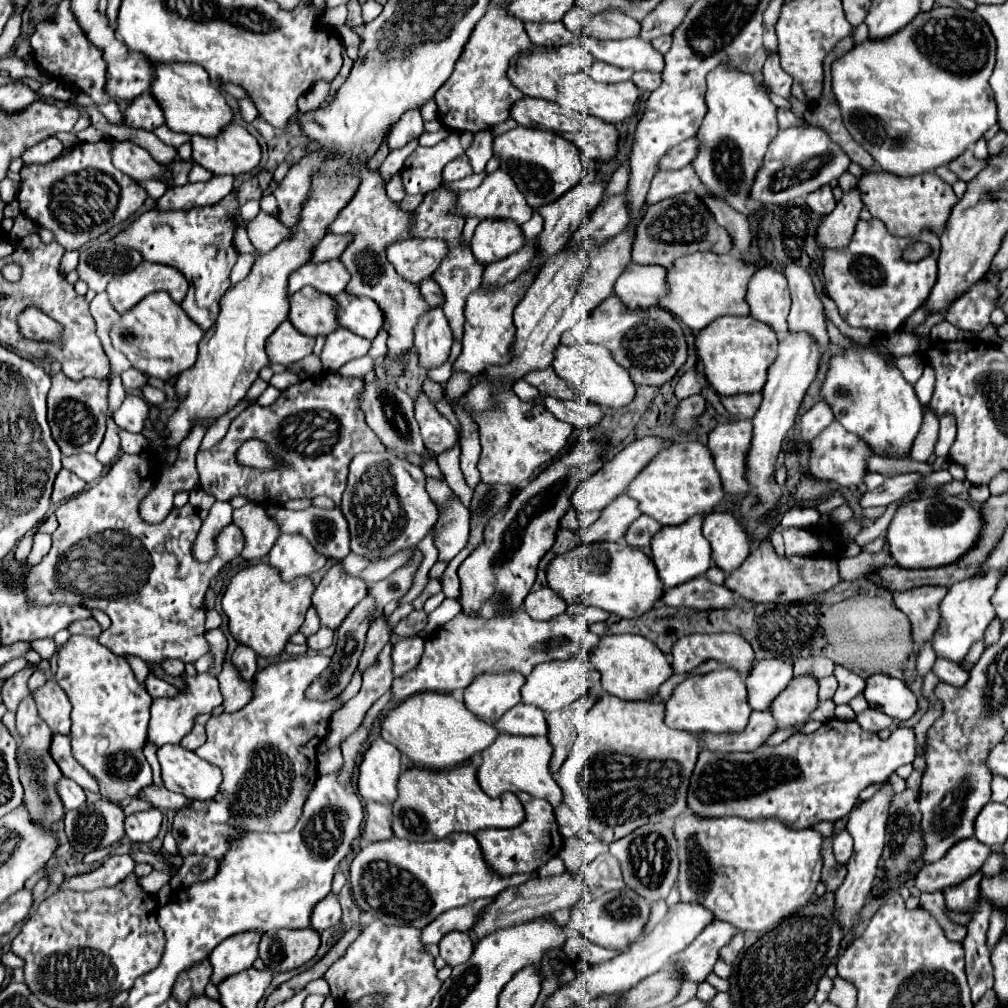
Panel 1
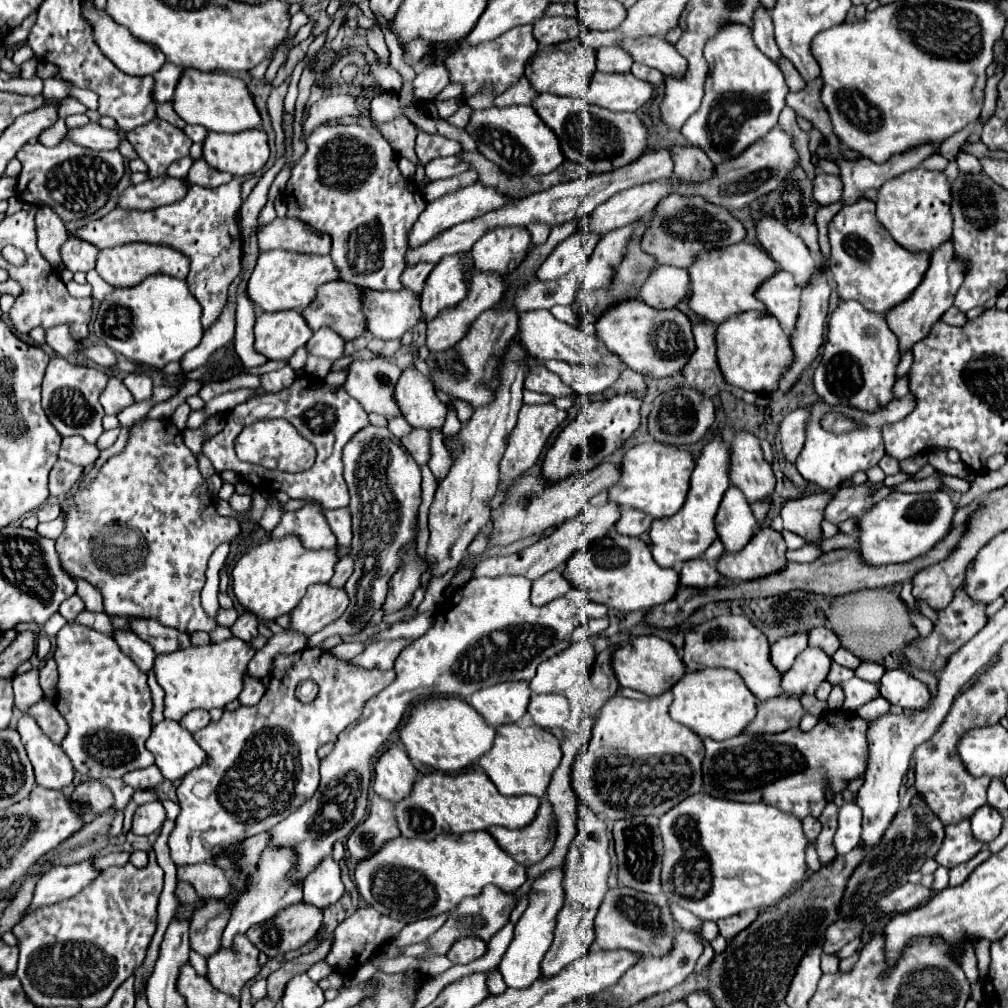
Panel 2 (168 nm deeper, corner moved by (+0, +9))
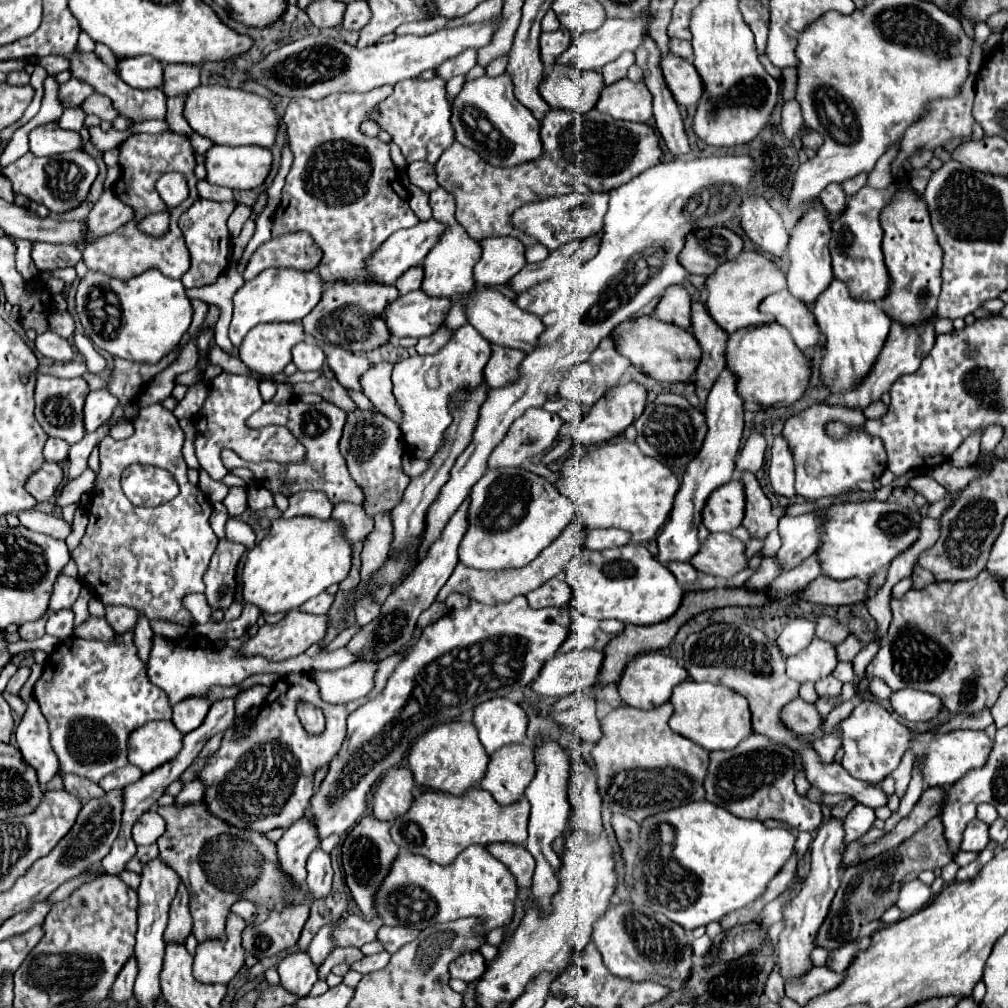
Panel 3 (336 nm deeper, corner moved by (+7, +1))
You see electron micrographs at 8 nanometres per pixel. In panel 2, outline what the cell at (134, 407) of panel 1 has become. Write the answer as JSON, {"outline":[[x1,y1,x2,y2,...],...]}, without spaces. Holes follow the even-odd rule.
{"outline":[[116,376,110,378,108,386,104,388,104,392,102,392,102,396,100,396,100,404,104,406,106,414,118,414,120,410,132,406,134,402,136,402,136,400,134,400,132,392,130,392,130,390,126,388,126,384,124,384,120,378,116,378]]}

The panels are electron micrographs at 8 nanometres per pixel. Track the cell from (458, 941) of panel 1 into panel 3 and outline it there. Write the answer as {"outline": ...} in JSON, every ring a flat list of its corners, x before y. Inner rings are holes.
{"outline":[[467,952,467,954,461,954,457,960,453,960,453,964,449,966,451,970,451,978,459,978,459,980,465,980,465,982,473,982,473,980,479,980,483,976,487,968,487,962,485,958,479,954,479,952]]}

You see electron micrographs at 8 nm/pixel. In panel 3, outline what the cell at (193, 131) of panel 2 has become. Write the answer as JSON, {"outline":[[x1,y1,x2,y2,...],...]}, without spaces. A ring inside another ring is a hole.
{"outline":[[191,134,191,144,193,144,193,150,197,152,197,154,205,154,211,146,213,146,213,142,209,140,209,138,205,138,205,136,199,136,199,134]]}

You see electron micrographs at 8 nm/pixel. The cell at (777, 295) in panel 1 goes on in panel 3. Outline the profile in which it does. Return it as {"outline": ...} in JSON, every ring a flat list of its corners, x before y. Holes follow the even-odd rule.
{"outline":[[781,290,777,294,767,296,761,302,759,310,773,314,775,320,791,332,795,344,801,350,805,350,805,348,809,350,809,348,815,348,819,344,821,332,819,332,819,326,815,322,813,312,799,298,791,296,791,292]]}

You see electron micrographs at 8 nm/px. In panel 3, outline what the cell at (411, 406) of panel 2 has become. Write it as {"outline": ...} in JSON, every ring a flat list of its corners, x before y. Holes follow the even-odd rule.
{"outline":[[389,362,375,364,361,376,361,386,363,386,363,394,371,400,371,404,379,412,385,412,385,416,397,422,399,412,397,412,397,402,393,400,393,392,391,392,393,390,391,372,393,372,393,364]]}

